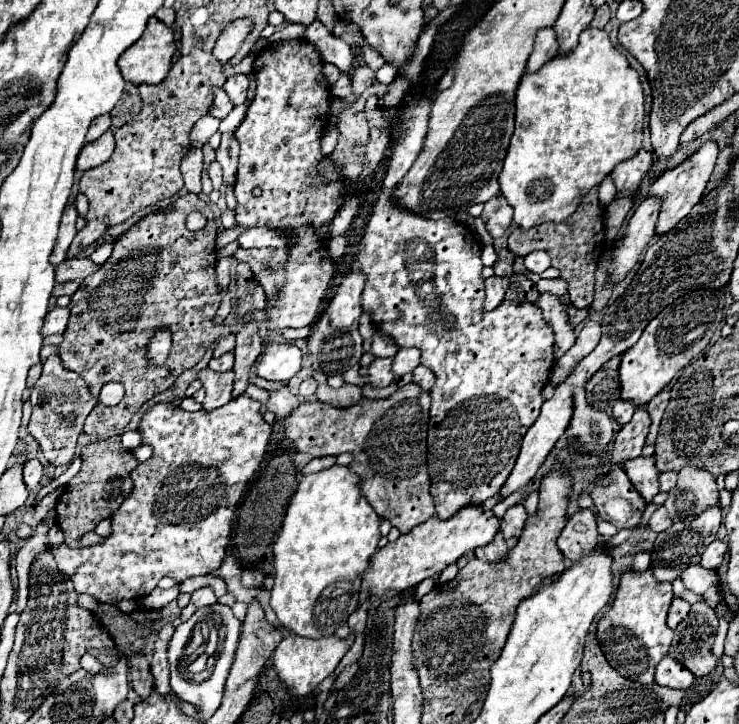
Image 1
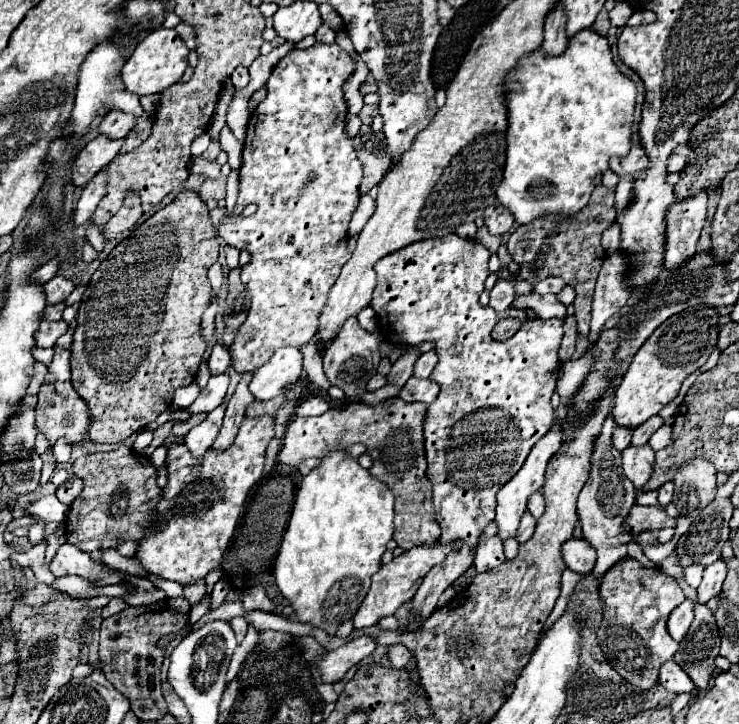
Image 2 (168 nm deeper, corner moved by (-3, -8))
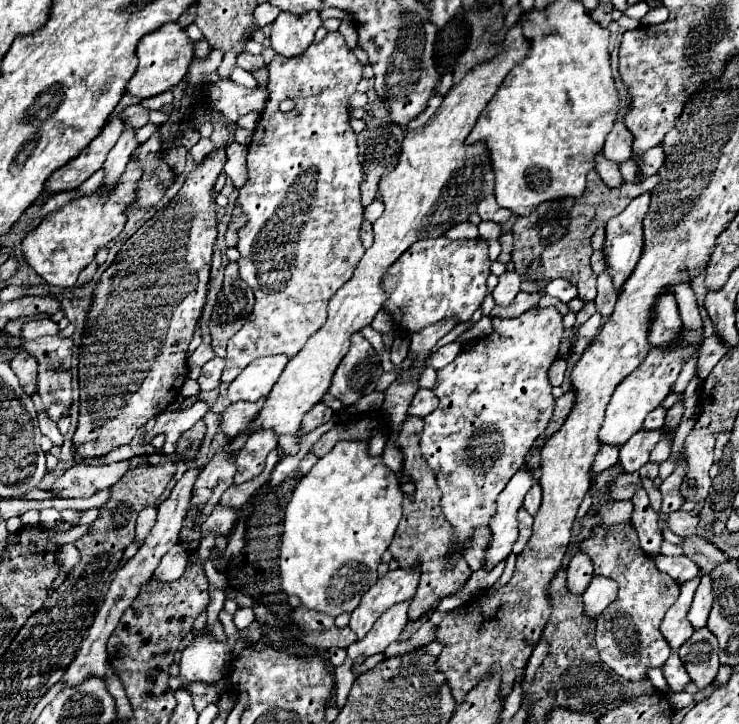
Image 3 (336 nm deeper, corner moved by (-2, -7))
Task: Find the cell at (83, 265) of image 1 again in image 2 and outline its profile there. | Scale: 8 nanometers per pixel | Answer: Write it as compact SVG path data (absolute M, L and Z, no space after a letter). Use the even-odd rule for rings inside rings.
M55 276L45 284L45 294L47 294L47 304L57 304L63 302L71 292L75 284L63 276Z

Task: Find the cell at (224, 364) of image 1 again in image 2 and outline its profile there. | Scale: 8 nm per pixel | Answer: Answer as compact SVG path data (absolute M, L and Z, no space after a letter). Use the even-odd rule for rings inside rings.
M229 374L211 376L205 390L199 394L199 398L187 410L191 414L195 414L195 412L211 412L215 406L219 406L221 398L225 398L227 386L229 386Z

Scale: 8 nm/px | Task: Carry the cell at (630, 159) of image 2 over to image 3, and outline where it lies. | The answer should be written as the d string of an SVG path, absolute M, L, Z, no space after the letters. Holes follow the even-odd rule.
M616 121L612 131L608 133L604 145L604 157L614 163L622 163L632 157L632 133L626 129L622 121Z

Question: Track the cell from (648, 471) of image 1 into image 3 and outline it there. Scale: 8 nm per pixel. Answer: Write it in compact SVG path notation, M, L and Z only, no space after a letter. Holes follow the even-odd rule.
M640 429L640 433L636 433L636 437L630 437L626 445L620 447L620 465L626 473L634 473L640 467L644 467L650 459L650 453L654 449L654 445L660 441L660 431L648 431L648 429Z

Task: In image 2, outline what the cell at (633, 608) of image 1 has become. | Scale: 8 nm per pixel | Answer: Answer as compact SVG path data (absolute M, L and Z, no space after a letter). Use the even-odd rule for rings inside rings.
M633 558L619 560L611 566L599 586L605 600L603 622L597 630L597 642L607 662L633 686L649 690L657 684L659 668L677 652L677 642L667 632L667 618L685 596L675 578L659 568L645 568Z

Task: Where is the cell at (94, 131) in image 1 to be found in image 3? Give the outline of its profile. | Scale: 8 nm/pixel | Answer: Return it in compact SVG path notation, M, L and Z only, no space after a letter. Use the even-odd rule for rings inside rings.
M130 105L130 107L126 107L126 109L122 111L122 115L124 115L124 121L126 121L128 125L140 129L140 127L144 127L144 125L148 123L148 111L150 111L150 109L146 109L146 107L142 107L142 105Z

